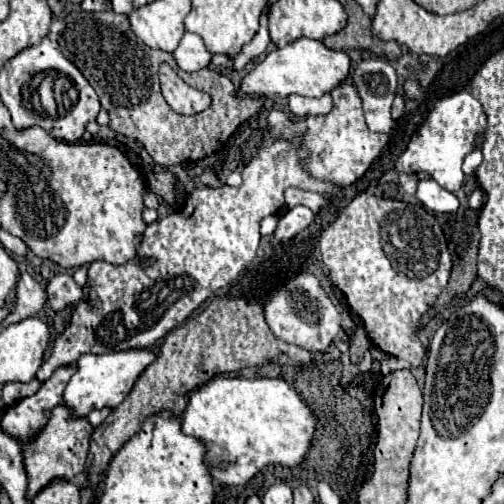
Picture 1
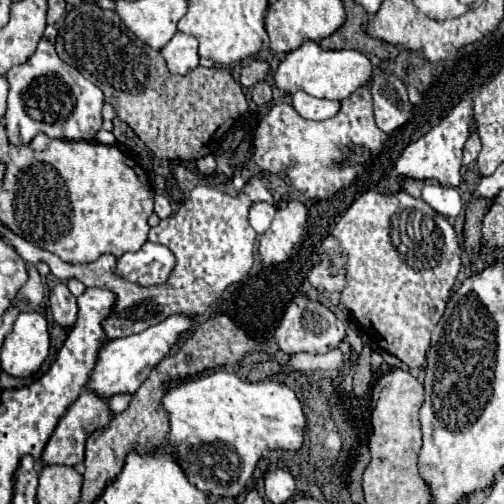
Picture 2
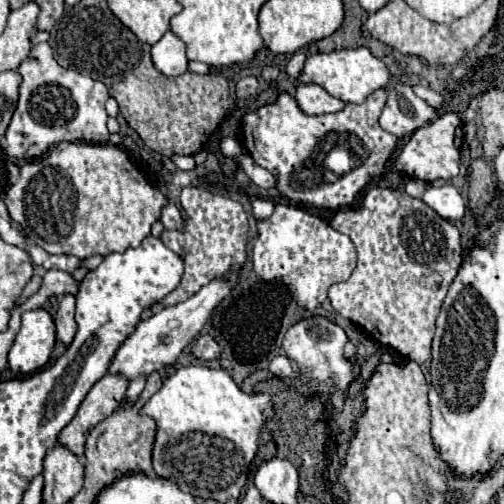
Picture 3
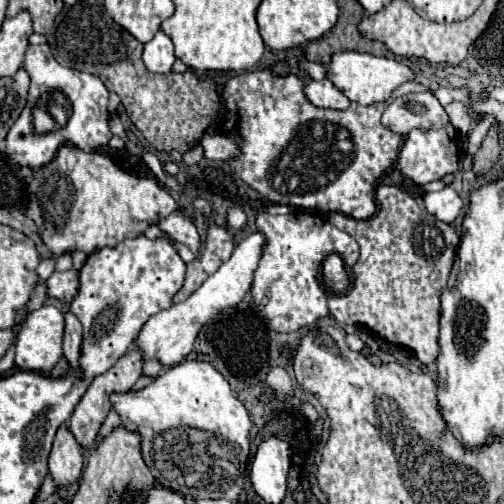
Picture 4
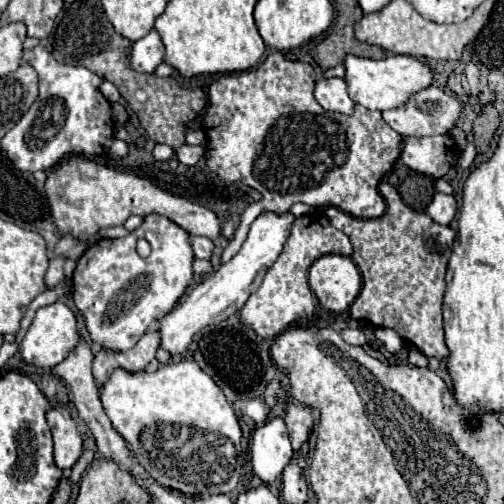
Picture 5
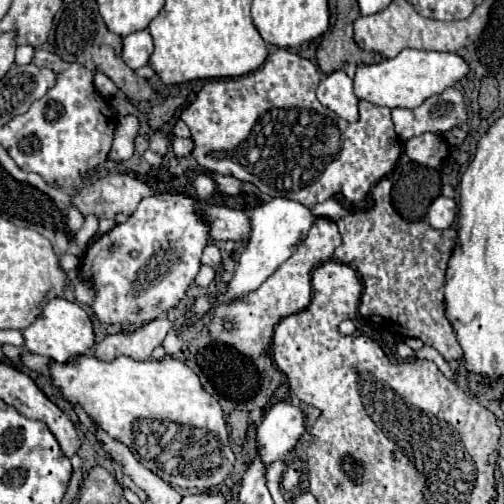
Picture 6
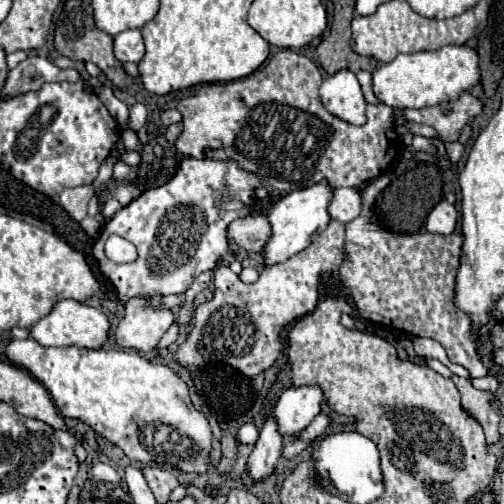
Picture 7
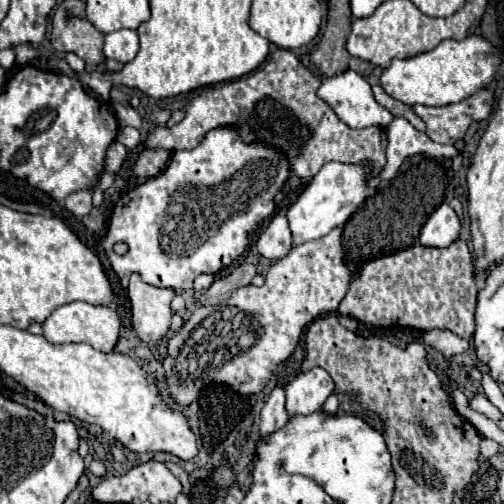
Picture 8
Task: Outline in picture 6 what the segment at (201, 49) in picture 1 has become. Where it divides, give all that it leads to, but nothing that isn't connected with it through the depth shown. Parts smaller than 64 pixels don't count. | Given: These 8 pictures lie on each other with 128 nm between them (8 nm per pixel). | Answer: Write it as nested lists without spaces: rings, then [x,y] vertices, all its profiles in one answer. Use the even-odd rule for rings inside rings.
[[[140,30],[124,38],[124,62],[132,70],[146,66],[152,52],[154,52],[154,44],[152,44],[152,36],[148,30]]]

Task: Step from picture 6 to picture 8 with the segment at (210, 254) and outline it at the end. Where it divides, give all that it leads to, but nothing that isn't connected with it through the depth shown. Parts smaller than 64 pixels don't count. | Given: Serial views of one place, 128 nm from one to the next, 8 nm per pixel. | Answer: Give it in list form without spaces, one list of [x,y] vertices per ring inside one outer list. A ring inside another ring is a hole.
[[[336,226],[326,236],[292,248],[288,256],[280,258],[268,268],[264,286],[236,288],[228,300],[216,306],[198,306],[192,312],[188,322],[174,334],[174,338],[170,338],[168,354],[164,358],[166,382],[178,404],[188,406],[194,398],[198,398],[198,392],[208,382],[224,382],[244,396],[260,392],[268,384],[276,366],[288,360],[288,356],[294,352],[304,328],[314,318],[338,310],[338,304],[342,302],[352,278],[342,246],[342,230],[344,226]]]

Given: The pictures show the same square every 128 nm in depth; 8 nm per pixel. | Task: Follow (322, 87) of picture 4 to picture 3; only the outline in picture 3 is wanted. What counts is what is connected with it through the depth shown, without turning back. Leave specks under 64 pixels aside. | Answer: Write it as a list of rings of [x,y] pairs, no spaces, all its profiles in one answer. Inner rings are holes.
[[[310,84],[310,86],[298,86],[296,90],[296,102],[300,106],[300,110],[306,116],[322,116],[322,114],[332,114],[332,112],[340,112],[344,108],[344,102],[330,96],[324,88]]]

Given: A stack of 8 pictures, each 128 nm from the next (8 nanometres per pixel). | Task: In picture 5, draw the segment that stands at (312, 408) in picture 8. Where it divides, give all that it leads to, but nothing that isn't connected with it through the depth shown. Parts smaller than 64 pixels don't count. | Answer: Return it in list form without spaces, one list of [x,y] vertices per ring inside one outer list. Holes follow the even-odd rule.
[[[274,418],[264,426],[256,428],[250,446],[252,468],[254,474],[270,486],[284,470],[288,460],[292,458],[292,446],[288,438],[288,430],[282,418]],[[270,472],[270,474],[266,474]]]

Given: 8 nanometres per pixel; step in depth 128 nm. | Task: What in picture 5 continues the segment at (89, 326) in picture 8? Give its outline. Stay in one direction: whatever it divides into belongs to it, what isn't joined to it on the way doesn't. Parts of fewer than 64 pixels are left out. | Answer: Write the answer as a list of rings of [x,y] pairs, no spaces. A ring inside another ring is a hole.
[[[54,302],[50,306],[36,310],[34,320],[18,346],[18,352],[26,364],[44,368],[44,370],[52,370],[56,364],[60,364],[68,356],[68,352],[76,346],[76,342],[78,342],[78,330],[76,330],[74,312],[66,304]]]

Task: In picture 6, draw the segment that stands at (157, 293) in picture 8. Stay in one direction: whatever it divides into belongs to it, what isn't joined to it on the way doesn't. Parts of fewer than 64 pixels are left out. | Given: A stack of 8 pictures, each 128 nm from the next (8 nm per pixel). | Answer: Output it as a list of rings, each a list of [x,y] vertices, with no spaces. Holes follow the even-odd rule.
[[[156,318],[132,334],[112,334],[96,344],[94,356],[98,360],[116,360],[116,356],[132,356],[134,360],[148,360],[152,350],[162,344],[172,330],[168,318]]]

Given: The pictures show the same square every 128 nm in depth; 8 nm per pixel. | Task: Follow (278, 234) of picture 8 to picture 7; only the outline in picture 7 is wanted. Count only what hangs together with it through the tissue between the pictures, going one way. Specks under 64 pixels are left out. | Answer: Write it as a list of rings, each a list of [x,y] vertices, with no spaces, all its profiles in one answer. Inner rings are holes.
[[[250,214],[244,218],[236,218],[228,226],[228,240],[236,242],[248,252],[260,252],[264,242],[268,240],[270,228],[262,214]]]

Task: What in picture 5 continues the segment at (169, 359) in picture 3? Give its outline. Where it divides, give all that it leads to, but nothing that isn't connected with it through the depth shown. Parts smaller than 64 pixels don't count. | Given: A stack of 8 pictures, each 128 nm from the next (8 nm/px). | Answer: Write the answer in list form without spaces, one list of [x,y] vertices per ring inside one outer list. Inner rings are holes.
[[[272,212],[260,214],[254,220],[254,224],[248,232],[248,238],[242,244],[240,252],[232,260],[222,264],[216,272],[212,272],[180,304],[176,304],[166,316],[162,316],[158,320],[160,348],[170,352],[172,356],[182,354],[188,350],[188,346],[190,346],[190,342],[198,330],[202,330],[208,324],[222,322],[228,316],[232,316],[234,312],[238,312],[246,304],[248,296],[262,284],[264,274],[280,256],[282,246],[290,234],[292,222],[294,222],[294,216],[290,212],[286,212],[286,214],[272,214]]]

